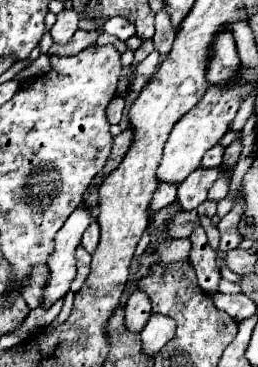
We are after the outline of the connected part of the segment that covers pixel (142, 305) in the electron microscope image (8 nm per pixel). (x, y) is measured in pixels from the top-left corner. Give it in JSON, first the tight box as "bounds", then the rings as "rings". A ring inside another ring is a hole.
{"bounds":[124,291,152,333],"rings":[[[134,291],[124,307],[124,323],[128,331],[140,333],[142,327],[146,327],[146,319],[150,319],[152,309],[150,309],[150,299],[142,291]]]}

